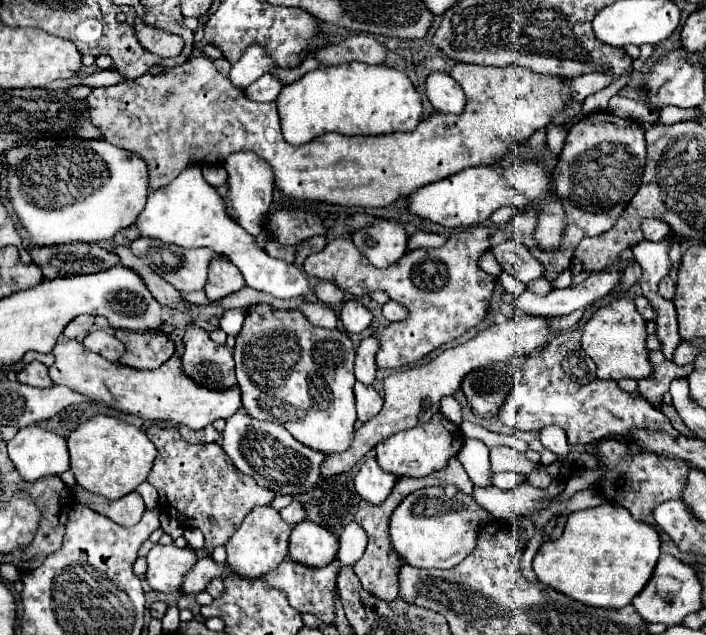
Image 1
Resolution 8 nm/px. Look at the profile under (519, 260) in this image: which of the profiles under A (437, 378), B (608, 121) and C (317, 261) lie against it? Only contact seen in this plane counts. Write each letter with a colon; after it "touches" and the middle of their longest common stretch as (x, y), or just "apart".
A: apart
B: touches (531, 253)
C: touches (499, 244)

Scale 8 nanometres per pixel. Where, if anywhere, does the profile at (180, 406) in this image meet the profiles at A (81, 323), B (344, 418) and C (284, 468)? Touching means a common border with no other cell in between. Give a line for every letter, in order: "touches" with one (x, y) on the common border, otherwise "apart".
A: touches (69, 339)
B: touches (241, 397)
C: touches (233, 414)

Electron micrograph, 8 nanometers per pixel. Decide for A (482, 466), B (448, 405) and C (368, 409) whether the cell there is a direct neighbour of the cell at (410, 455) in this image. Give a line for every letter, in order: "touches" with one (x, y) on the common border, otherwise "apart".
A: touches (461, 446)
B: touches (448, 419)
C: apart

